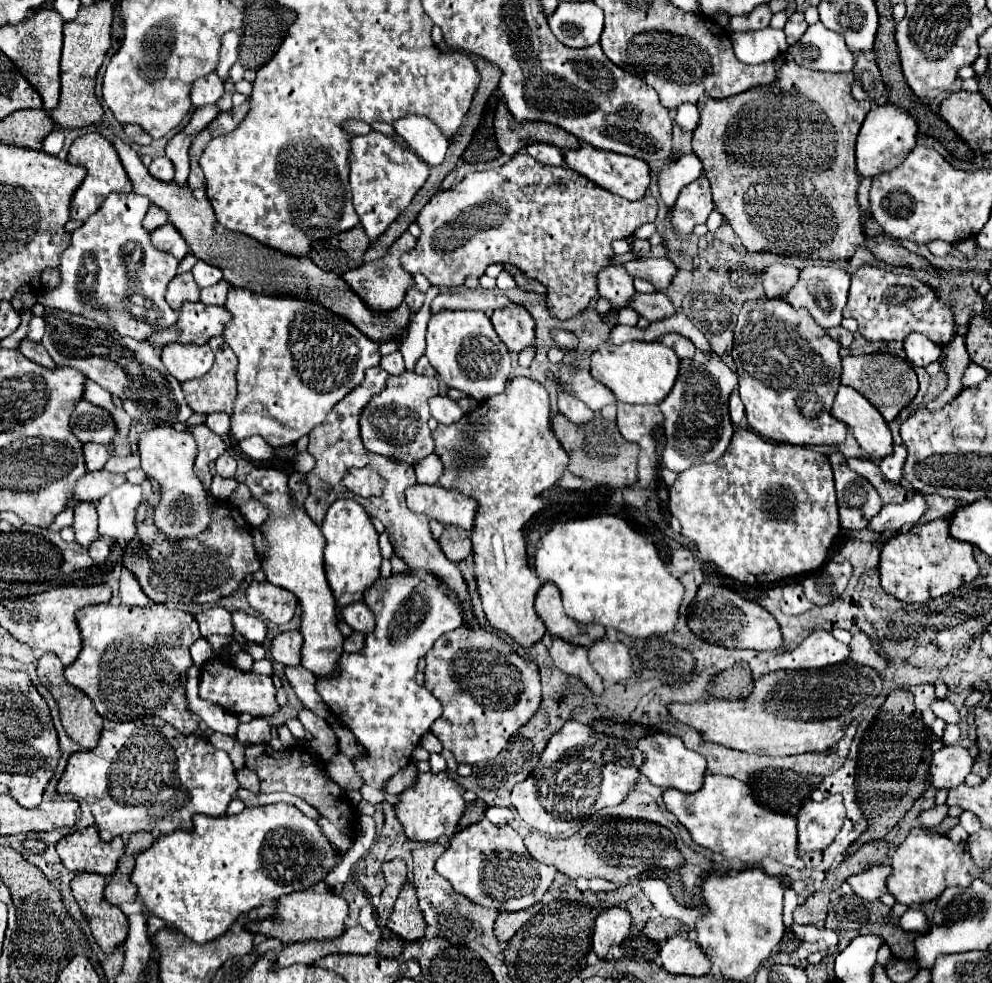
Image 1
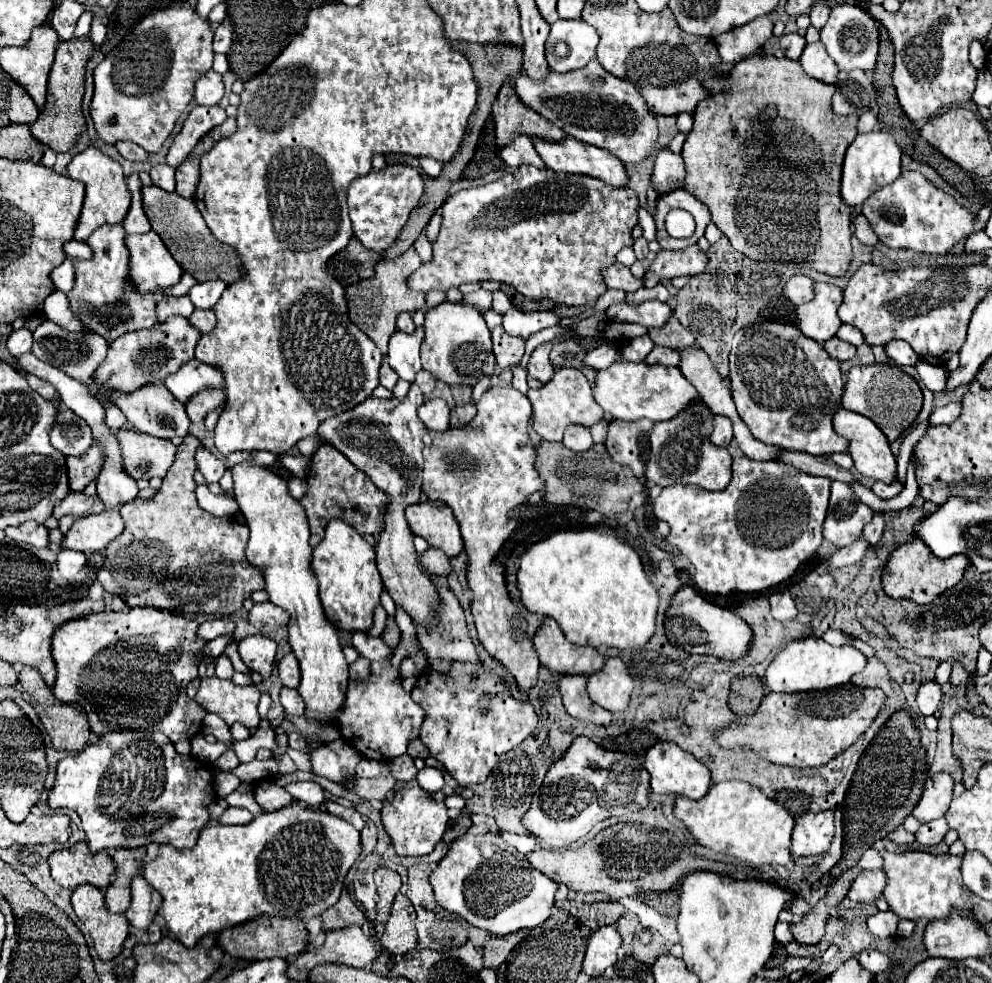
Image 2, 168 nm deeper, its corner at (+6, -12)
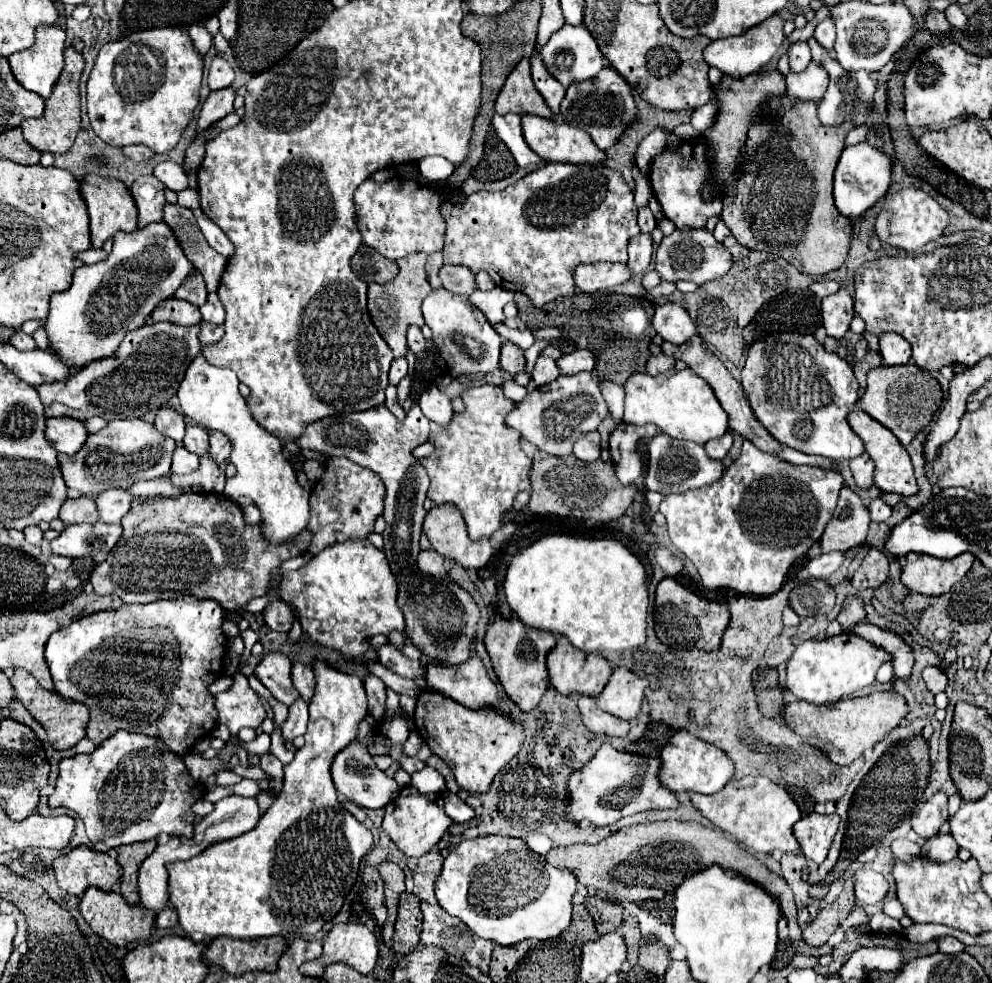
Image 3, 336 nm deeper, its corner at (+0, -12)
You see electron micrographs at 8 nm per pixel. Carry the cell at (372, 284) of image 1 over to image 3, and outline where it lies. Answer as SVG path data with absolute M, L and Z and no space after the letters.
M411 253L403 259L397 261L399 273L391 283L369 283L367 291L367 309L371 315L373 325L379 329L379 335L385 339L385 343L391 347L395 357L405 357L407 353L407 343L405 343L405 333L409 325L423 325L423 315L421 315L421 303L429 295L431 287L425 281L425 257L423 253Z

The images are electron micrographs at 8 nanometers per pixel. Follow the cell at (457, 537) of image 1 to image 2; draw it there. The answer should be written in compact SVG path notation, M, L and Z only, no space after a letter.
M429 547L425 553L421 553L419 557L421 567L429 573L429 575L449 575L451 567L449 567L449 557L443 551L437 551L433 547Z

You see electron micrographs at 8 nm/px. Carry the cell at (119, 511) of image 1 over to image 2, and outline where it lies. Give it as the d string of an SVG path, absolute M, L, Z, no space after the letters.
M119 509L103 511L99 515L77 519L71 525L71 529L63 535L61 547L89 555L95 551L103 551L109 545L109 541L121 535L121 531L123 519L119 515Z

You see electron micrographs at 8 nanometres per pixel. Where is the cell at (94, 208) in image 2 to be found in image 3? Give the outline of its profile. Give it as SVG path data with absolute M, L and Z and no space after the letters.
M89 173L81 181L81 195L83 195L87 209L89 209L91 245L95 249L103 247L105 239L113 237L117 231L131 233L131 231L137 229L137 207L135 207L135 201L133 201L133 197L131 197L131 193L129 193L129 189L125 187L123 181Z

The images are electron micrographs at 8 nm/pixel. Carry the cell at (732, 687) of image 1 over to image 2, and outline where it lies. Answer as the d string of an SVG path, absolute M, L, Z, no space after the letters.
M739 675L731 681L729 693L729 707L741 715L753 715L765 697L765 687L759 677L755 675Z

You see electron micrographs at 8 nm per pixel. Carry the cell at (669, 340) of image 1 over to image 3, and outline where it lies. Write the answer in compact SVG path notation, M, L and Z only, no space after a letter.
M659 353L659 355L651 355L649 361L647 361L647 373L649 375L659 375L659 373L665 373L669 369L675 367L675 359L671 359L669 355L665 353Z

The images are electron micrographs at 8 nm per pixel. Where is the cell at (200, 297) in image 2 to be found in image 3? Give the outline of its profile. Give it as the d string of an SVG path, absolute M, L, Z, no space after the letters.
M209 293L207 303L201 307L201 315L203 315L203 319L209 321L209 323L221 325L221 323L225 321L225 309L223 309L217 293Z

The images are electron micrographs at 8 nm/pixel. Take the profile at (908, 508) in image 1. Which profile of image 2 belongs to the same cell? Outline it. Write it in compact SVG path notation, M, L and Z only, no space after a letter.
M861 537L859 541L855 541L855 543L851 543L851 545L847 545L847 547L841 547L841 549L837 549L825 563L829 565L829 567L845 567L845 565L855 565L855 563L859 563L861 559L863 559L863 553L865 553L865 549L869 547L869 543Z

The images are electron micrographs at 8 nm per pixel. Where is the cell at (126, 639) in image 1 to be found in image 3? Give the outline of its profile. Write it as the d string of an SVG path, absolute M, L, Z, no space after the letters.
M179 595L175 599L163 599L163 601L153 601L147 605L121 605L119 609L109 609L109 611L99 611L87 617L77 619L75 623L71 623L67 629L59 629L55 631L49 641L47 641L47 649L45 649L45 659L49 663L53 681L57 685L57 693L65 699L71 701L79 701L85 703L91 711L91 721L87 727L87 739L91 739L95 745L103 743L105 739L109 739L111 735L115 735L119 729L125 731L133 731L133 733L145 733L151 737L159 737L167 743L167 747L171 747L171 751L179 753L187 753L193 749L193 745L201 739L207 737L213 727L217 725L217 715L215 715L215 707L213 707L213 697L207 691L207 685L213 683L215 679L221 677L221 663L223 663L223 655L227 655L227 637L221 631L221 623L223 623L223 609L219 607L219 603L215 603L213 599L197 599L193 595Z

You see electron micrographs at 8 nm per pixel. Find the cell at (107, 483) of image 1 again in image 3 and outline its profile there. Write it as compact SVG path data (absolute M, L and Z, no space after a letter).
M79 497L79 499L67 499L61 507L59 519L65 525L73 523L95 523L99 521L99 511L95 507L95 501L91 497Z

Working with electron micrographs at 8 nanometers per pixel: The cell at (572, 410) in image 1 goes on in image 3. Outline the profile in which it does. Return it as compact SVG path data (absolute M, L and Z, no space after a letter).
M589 431L589 433L583 433L575 445L573 445L573 453L581 459L581 461L595 461L599 459L599 453L601 453L601 447L599 447L599 433L597 431Z

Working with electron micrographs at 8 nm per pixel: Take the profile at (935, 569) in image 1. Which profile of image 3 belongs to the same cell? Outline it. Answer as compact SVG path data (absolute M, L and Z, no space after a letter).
M909 553L905 557L901 571L901 583L923 595L943 595L947 593L965 573L971 569L975 557L971 553L961 553L955 559L937 559L931 555Z

